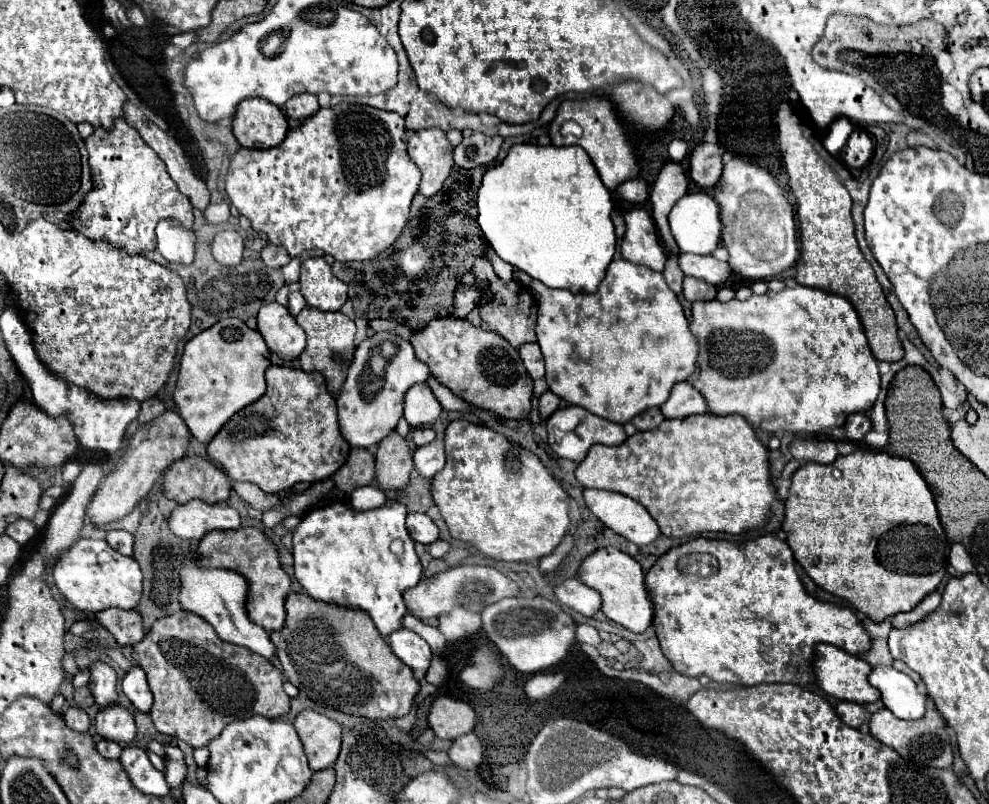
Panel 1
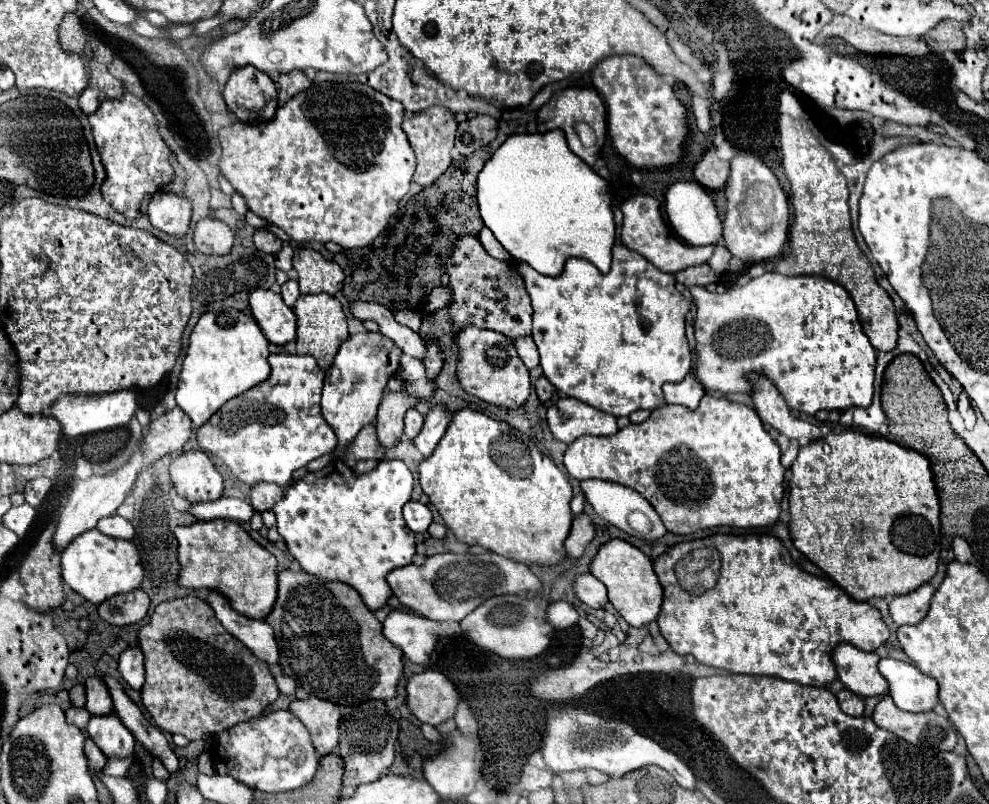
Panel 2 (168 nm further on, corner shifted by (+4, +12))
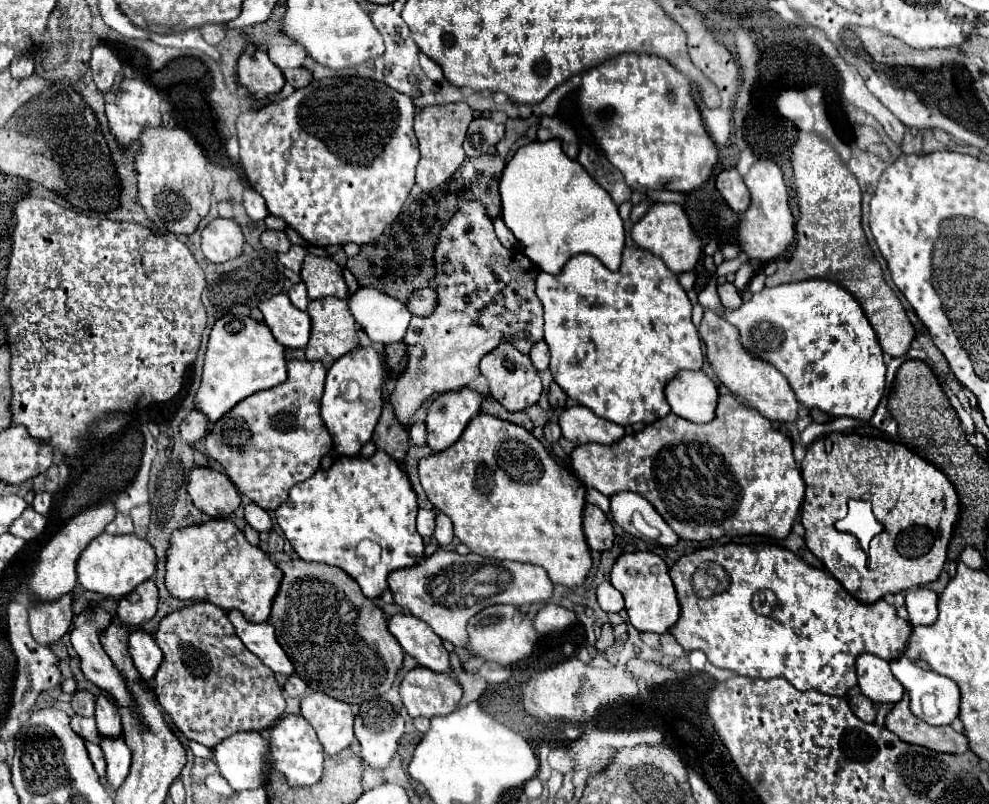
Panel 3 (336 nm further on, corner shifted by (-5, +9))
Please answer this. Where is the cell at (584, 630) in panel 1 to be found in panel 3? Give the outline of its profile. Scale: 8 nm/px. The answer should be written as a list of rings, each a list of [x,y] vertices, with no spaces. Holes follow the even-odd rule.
[[[545,605],[537,617],[535,617],[535,629],[543,635],[549,635],[549,633],[555,633],[555,631],[563,631],[565,627],[573,625],[577,621],[577,615],[575,611],[571,609],[565,609],[561,605]]]

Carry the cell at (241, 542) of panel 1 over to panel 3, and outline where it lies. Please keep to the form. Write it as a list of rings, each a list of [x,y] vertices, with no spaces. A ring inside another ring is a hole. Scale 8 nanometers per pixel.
[[[213,519],[203,525],[183,527],[171,535],[165,585],[173,597],[185,601],[209,601],[225,611],[239,609],[245,619],[263,623],[269,619],[281,579],[283,573],[269,555],[251,545],[229,519]]]

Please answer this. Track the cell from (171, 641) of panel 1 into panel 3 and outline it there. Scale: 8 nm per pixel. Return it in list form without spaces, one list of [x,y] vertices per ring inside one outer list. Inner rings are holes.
[[[199,601],[165,615],[157,627],[155,643],[163,651],[163,661],[155,675],[155,695],[159,705],[171,715],[177,729],[187,739],[213,749],[227,735],[249,729],[261,731],[285,713],[285,697],[275,679],[275,673],[263,665],[263,661],[251,655],[251,651],[247,651],[221,607]]]

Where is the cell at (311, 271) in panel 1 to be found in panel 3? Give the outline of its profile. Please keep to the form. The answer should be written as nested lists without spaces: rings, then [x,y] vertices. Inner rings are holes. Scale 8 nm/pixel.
[[[307,255],[301,269],[303,283],[307,285],[307,293],[311,299],[335,295],[339,299],[347,299],[347,285],[343,279],[343,267],[339,267],[331,257]]]

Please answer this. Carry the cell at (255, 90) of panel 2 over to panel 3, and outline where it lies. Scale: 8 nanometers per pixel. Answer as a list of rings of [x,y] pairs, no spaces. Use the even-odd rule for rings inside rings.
[[[249,45],[239,57],[237,83],[247,89],[253,101],[267,103],[271,95],[283,89],[285,79],[283,73],[269,61],[267,53],[257,51],[253,45]]]

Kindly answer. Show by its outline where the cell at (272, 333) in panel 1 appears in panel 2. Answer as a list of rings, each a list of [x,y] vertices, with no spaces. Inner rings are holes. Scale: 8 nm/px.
[[[254,290],[250,294],[250,310],[272,344],[288,344],[296,338],[296,314],[288,308],[280,294],[272,290]]]

